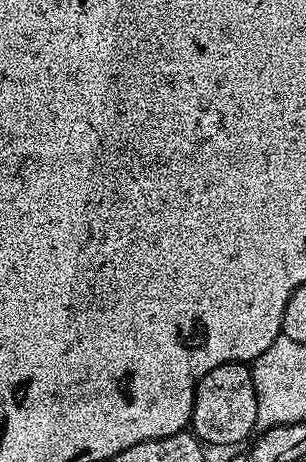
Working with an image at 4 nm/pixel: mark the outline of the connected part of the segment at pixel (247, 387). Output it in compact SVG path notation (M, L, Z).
M244 362L219 364L199 380L193 401L192 433L202 443L213 446L233 446L241 442L257 426L257 401L253 371Z

